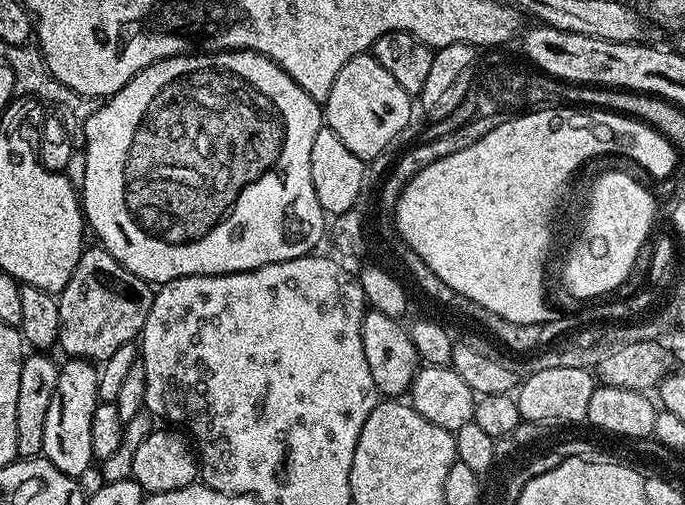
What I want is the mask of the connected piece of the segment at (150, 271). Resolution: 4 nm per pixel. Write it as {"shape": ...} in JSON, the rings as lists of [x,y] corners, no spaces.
{"shape":[[[257,52],[185,54],[154,62],[142,69],[138,74],[134,74],[134,78],[130,78],[130,82],[126,82],[126,86],[122,86],[122,90],[118,90],[113,96],[107,97],[84,124],[82,140],[83,143],[86,142],[88,145],[84,144],[82,148],[86,160],[85,182],[82,187],[82,211],[87,227],[95,232],[95,239],[98,241],[99,247],[108,251],[122,266],[126,266],[126,270],[130,270],[130,274],[138,274],[138,278],[148,281],[153,286],[168,284],[172,280],[177,280],[183,276],[223,276],[226,272],[249,272],[252,268],[261,268],[274,262],[286,262],[290,258],[307,256],[315,249],[312,247],[319,242],[320,235],[323,237],[326,232],[326,213],[324,213],[318,202],[318,194],[314,194],[314,182],[310,182],[310,149],[314,147],[314,138],[318,135],[321,126],[321,101],[310,98],[310,94],[306,94],[306,90],[302,90],[302,86],[298,86],[294,82],[294,78],[290,78],[290,74],[286,74],[286,70],[282,70],[282,66],[278,66],[270,58],[266,58]]]}

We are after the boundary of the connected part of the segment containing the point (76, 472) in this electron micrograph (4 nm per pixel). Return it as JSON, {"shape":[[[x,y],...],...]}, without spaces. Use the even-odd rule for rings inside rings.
{"shape":[[[65,359],[59,365],[58,386],[54,386],[54,395],[50,398],[50,407],[46,410],[46,434],[42,434],[44,450],[43,459],[50,461],[62,474],[78,478],[87,467],[94,464],[91,450],[91,420],[97,405],[101,403],[98,394],[98,378],[100,377],[97,365],[91,360]]]}

